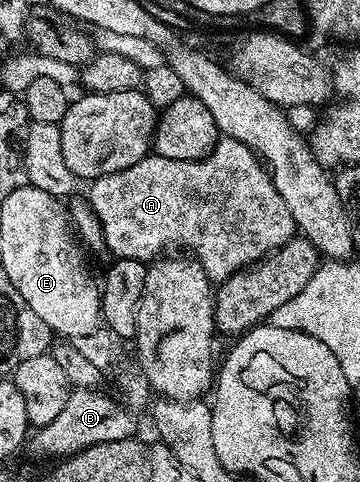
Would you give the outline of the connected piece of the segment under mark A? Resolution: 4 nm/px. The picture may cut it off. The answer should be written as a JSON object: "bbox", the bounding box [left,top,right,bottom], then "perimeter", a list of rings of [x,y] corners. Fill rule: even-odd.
{"bbox":[87,137,298,281],"perimeter":[[[228,137],[218,138],[213,152],[210,155],[204,155],[202,159],[168,159],[162,155],[150,153],[135,165],[131,165],[119,173],[111,173],[92,180],[90,187],[93,188],[90,189],[89,195],[87,194],[87,202],[97,214],[97,219],[101,223],[101,232],[105,238],[105,247],[112,252],[112,256],[119,259],[152,261],[164,256],[168,252],[165,251],[168,247],[186,247],[189,250],[186,252],[196,259],[197,264],[205,270],[206,275],[213,281],[229,279],[236,271],[244,271],[246,267],[261,262],[266,255],[270,255],[272,251],[278,251],[288,239],[294,238],[295,232],[298,230],[296,221],[292,219],[291,210],[284,203],[283,197],[276,191],[272,177],[263,166],[257,152],[249,148],[242,140]]]}

